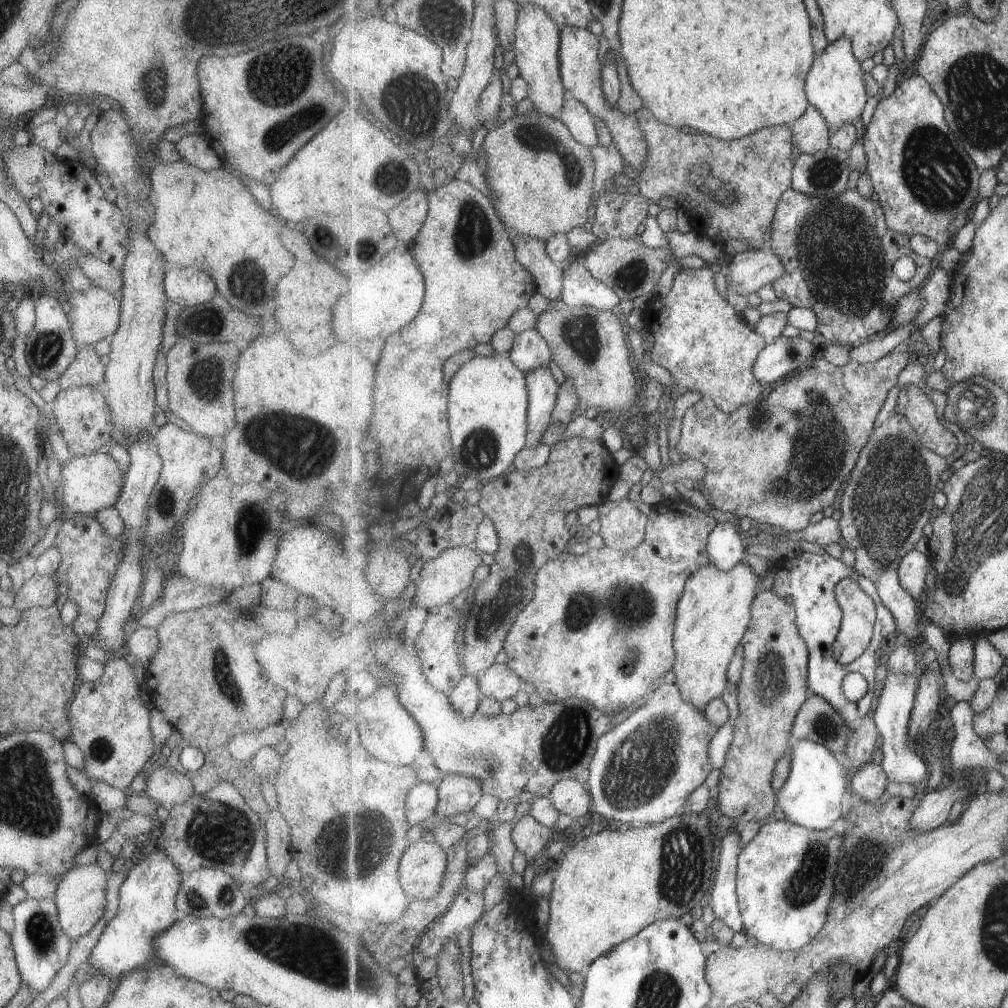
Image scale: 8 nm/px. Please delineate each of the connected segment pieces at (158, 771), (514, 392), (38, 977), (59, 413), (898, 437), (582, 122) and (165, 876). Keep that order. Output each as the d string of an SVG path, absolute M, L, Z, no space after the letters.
M167 765L156 767L146 780L145 794L157 806L169 810L173 805L181 805L194 794L191 781Z
M510 353L475 354L464 363L451 379L448 407L453 444L453 470L458 476L474 478L481 486L513 468L515 457L526 447L530 389L526 373L513 362Z
M27 897L12 906L12 917L14 929L9 936L20 983L30 990L34 999L50 985L58 970L66 965L71 940L60 927L54 899Z
M67 387L61 389L47 406L56 420L58 430L63 437L68 452L72 455L88 455L104 450L111 439L112 418L108 414L108 406L97 388Z
M915 357L903 369L897 386L891 389L878 414L874 433L860 452L840 502L842 536L856 554L854 569L877 585L884 605L898 622L899 639L909 640L909 644L913 644L919 633L917 619L920 616L920 601L915 600L902 585L899 567L904 556L923 538L923 528L932 522L937 513L933 498L937 490L942 490L942 486L937 486L941 474L951 469L953 462L957 462L969 450L969 442L961 442L959 450L948 457L929 450L908 418L898 412L898 398L903 387L910 384L923 386L928 375L928 361Z
M568 95L561 112L561 120L571 129L573 136L585 146L592 148L599 144L595 118L583 101Z
M154 847L143 860L129 864L129 870L118 890L117 912L103 929L85 964L77 968L76 981L73 983L79 984L93 973L109 975L113 980L117 974L125 974L156 962L152 949L154 938L181 917L175 906L175 895L182 877L162 848Z

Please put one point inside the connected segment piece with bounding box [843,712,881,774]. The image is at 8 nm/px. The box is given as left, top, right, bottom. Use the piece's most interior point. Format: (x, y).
(866, 737)

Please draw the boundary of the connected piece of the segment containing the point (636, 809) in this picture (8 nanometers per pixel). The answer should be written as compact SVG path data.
M662 682L644 705L600 738L587 782L593 804L590 820L611 818L628 826L645 826L670 819L681 812L687 798L707 780L714 768L710 744L719 729L720 726L711 722L706 713L687 702L675 682Z

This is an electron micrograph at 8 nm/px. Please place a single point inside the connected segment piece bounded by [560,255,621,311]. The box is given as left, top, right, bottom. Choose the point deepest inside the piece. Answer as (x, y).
(580, 288)

